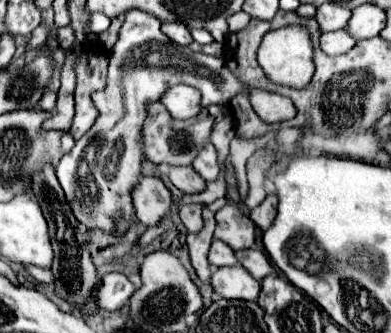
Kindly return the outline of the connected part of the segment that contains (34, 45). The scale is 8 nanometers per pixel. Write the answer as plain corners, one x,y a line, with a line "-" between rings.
39,25
37,28
34,29
32,32
32,37
30,42
27,46
27,51
29,50
38,50
43,45
46,44
47,41
47,31
45,30
45,27
42,25

